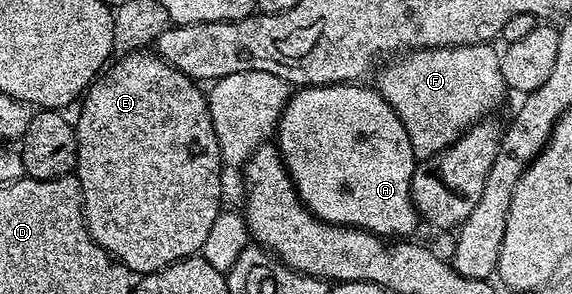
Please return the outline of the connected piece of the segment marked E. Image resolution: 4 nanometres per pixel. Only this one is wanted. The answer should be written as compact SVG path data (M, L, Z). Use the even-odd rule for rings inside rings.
M138 48L133 53L120 55L118 62L114 61L85 91L80 103L81 115L75 118L75 177L81 185L85 225L107 253L137 276L194 257L203 240L207 240L215 216L223 209L223 163L211 124L208 97L194 79L167 64L157 53L144 54L143 51Z

